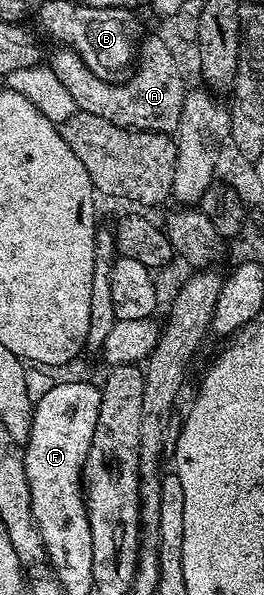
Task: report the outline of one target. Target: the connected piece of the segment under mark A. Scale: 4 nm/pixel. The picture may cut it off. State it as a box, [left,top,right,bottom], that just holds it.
[51,34,187,134]

